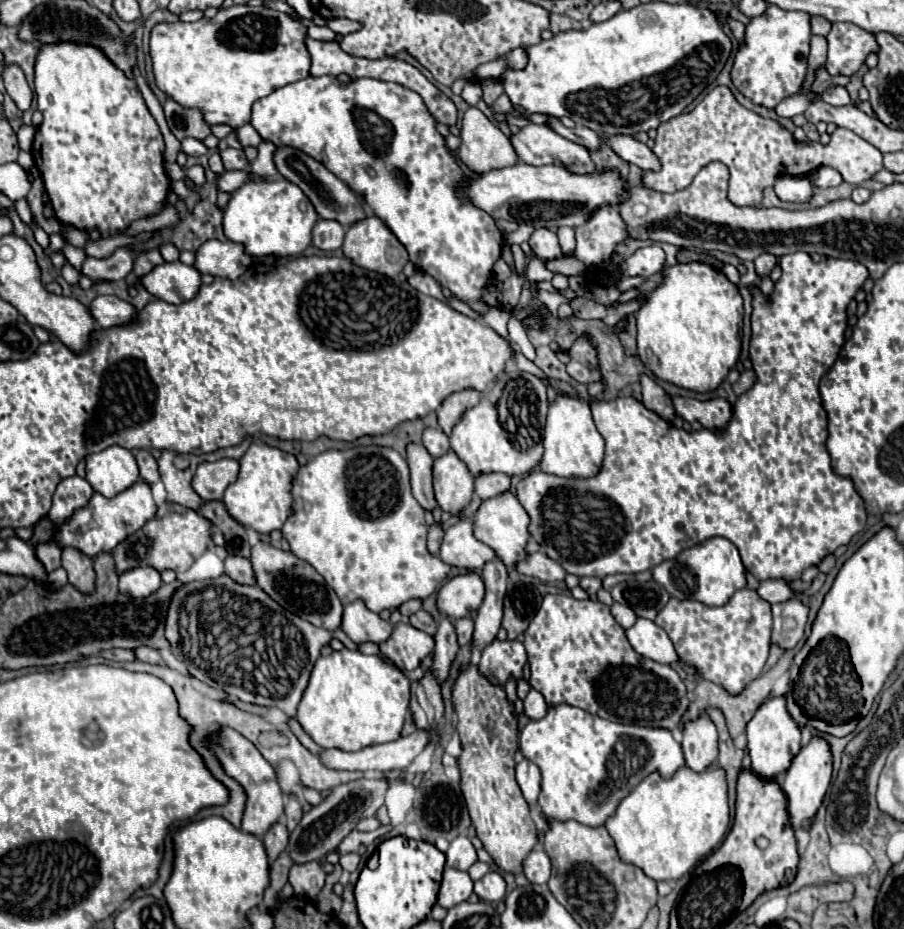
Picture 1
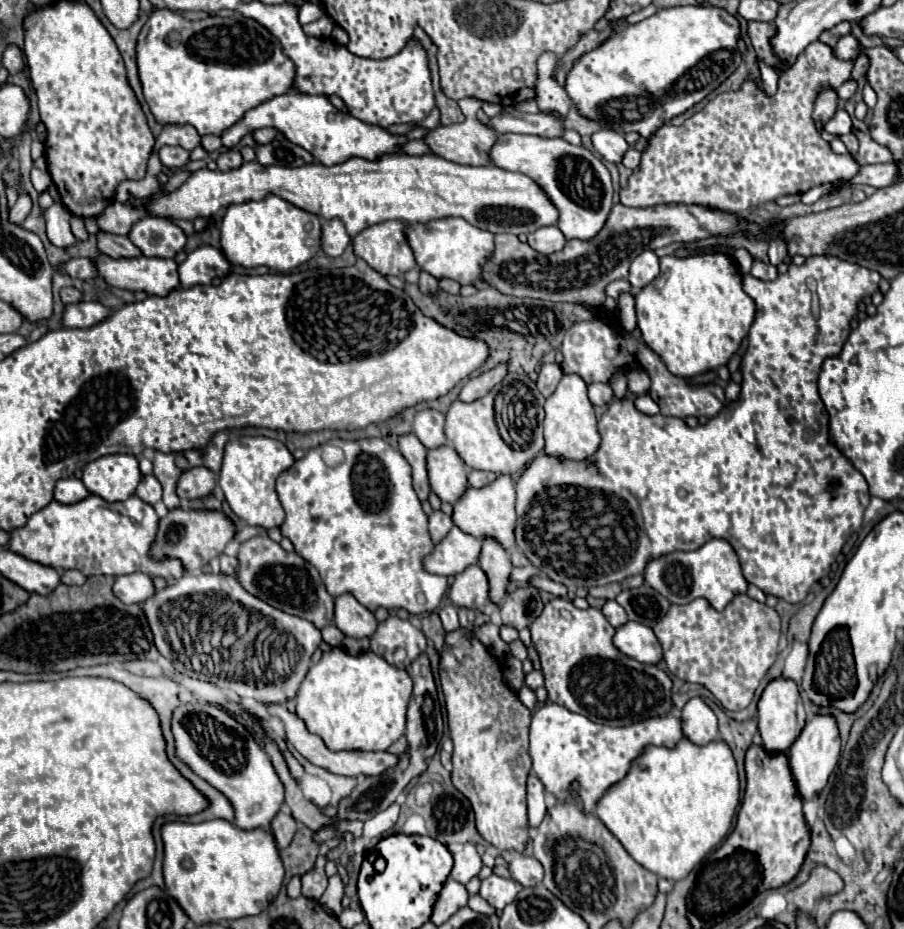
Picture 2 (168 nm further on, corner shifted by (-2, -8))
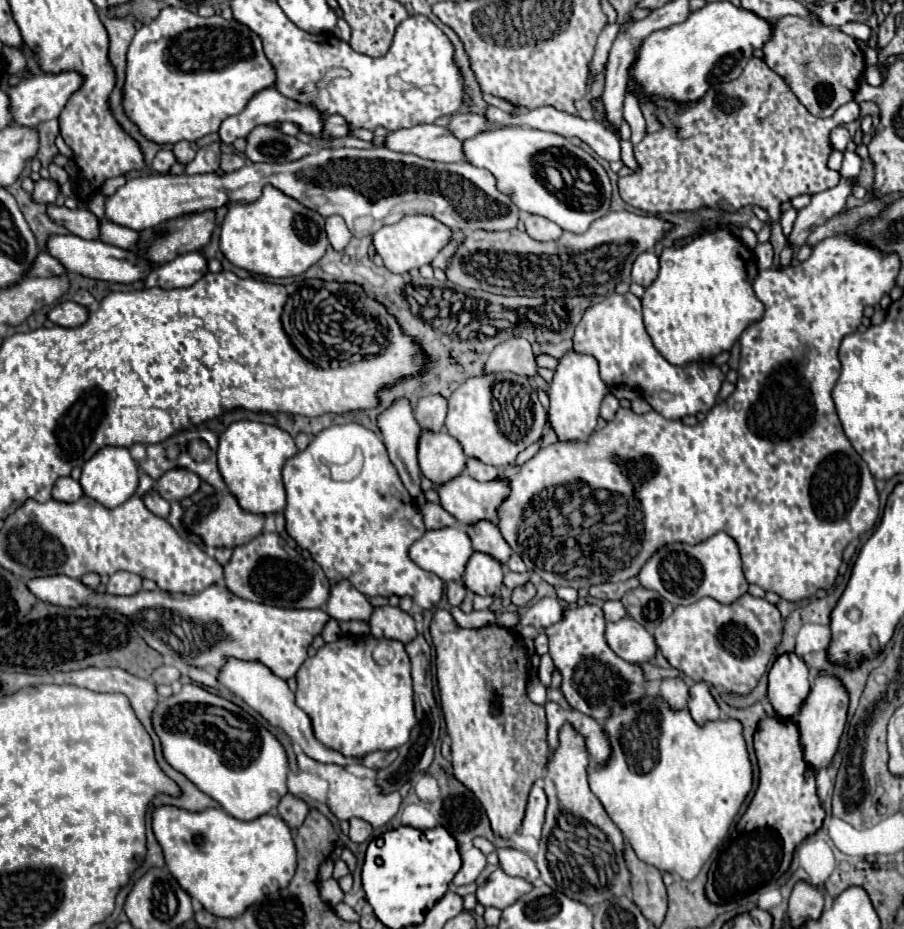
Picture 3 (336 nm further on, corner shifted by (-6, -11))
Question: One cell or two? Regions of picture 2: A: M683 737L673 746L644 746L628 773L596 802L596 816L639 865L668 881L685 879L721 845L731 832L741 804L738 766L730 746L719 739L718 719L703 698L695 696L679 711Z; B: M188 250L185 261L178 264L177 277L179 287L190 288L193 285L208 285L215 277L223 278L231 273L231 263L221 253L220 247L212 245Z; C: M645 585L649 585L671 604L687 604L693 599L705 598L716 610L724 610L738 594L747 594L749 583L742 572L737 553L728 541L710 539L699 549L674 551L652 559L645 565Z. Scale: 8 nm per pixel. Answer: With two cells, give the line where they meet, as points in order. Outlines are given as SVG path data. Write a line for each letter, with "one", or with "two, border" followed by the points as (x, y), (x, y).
A: two, border (683, 736), (687, 736), (697, 744), (704, 744), (718, 738)
B: one
C: one

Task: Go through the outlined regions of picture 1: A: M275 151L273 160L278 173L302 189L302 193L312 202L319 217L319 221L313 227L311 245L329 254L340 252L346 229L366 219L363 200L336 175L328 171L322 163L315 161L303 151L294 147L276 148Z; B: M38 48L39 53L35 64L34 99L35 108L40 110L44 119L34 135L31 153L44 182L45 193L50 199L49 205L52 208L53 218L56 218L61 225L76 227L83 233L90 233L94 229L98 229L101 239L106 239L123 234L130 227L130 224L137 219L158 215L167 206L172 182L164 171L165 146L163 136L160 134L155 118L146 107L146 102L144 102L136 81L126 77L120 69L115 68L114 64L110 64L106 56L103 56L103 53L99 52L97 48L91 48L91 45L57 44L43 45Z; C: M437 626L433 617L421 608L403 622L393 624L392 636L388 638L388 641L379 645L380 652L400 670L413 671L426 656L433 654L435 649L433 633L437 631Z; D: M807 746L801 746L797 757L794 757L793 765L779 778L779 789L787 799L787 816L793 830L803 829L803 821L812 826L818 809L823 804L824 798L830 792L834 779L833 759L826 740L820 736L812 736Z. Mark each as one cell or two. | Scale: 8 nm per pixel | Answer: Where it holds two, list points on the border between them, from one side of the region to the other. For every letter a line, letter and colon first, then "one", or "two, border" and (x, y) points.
A: two, border (319, 218), (336, 220), (346, 228)
B: one
C: two, border (404, 620), (420, 630), (432, 633)
D: one

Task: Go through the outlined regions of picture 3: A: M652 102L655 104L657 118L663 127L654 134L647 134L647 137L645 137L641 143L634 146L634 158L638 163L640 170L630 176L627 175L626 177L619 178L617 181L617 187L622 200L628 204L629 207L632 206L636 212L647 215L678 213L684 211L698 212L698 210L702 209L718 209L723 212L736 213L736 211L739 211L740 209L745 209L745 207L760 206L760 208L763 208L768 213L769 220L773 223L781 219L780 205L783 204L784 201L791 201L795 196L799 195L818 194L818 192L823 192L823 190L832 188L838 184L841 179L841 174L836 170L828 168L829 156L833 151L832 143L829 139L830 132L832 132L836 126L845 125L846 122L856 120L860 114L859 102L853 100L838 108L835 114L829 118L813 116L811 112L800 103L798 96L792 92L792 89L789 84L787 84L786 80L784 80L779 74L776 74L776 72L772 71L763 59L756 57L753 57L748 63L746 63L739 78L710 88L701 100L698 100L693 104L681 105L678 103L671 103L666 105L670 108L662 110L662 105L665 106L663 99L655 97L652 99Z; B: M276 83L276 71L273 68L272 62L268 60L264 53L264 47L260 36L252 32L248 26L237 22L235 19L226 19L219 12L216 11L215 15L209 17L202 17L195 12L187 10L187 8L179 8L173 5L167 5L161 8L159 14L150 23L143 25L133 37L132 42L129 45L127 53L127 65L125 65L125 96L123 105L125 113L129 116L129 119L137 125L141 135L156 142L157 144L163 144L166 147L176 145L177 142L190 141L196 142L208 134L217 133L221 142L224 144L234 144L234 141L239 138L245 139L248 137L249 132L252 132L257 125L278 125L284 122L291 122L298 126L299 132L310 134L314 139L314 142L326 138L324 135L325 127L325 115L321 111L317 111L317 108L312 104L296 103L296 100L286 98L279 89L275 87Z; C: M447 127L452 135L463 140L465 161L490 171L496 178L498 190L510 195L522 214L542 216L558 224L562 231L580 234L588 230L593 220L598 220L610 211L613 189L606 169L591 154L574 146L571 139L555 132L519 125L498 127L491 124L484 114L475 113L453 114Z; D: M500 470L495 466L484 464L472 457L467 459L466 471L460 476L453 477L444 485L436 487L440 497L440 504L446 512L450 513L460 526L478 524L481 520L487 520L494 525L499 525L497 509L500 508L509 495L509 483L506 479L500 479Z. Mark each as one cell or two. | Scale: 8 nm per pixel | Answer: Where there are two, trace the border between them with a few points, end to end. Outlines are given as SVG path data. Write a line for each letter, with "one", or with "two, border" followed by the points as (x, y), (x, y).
A: one
B: two, border (274, 87), (265, 87), (259, 91), (238, 113), (230, 115), (220, 125), (217, 133)
C: two, border (498, 128), (477, 133), (463, 140)
D: two, border (465, 472), (480, 481), (499, 477)

